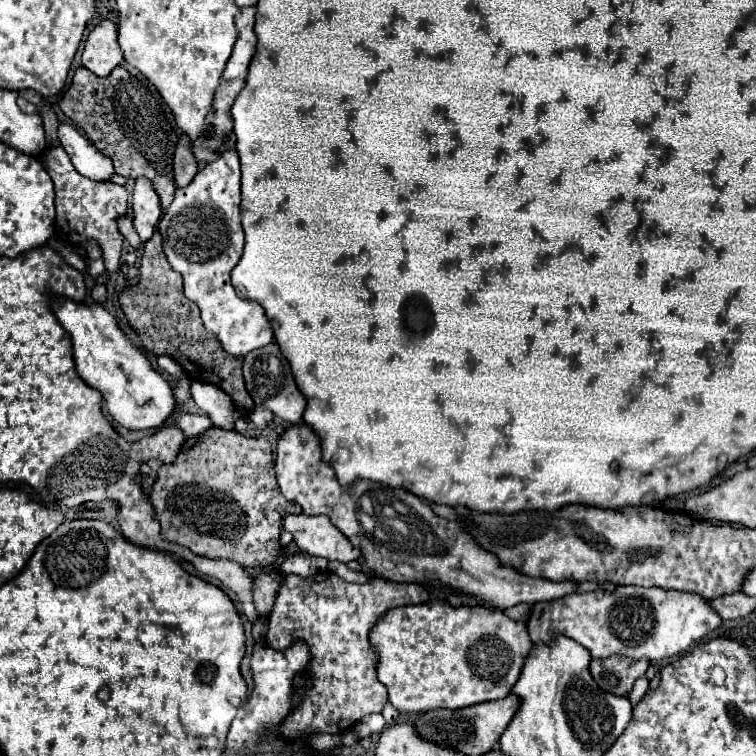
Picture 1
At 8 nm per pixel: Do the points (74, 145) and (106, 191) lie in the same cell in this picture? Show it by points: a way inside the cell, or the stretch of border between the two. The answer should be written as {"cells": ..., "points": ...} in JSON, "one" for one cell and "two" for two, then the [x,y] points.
{"cells":"two","points":[[61,145],[68,153],[74,168],[82,176],[95,181],[111,180]]}

